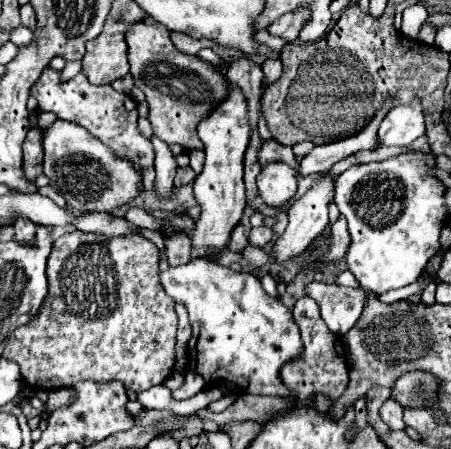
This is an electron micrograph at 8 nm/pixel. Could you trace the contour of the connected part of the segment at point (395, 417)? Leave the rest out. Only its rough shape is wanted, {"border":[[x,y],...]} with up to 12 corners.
{"border":[[389,398],[381,420],[391,430],[405,430],[403,406]]}

